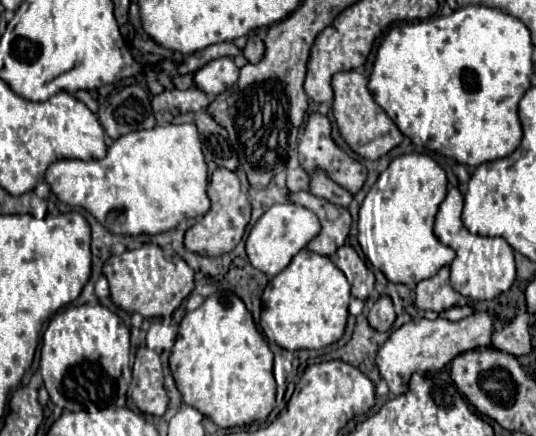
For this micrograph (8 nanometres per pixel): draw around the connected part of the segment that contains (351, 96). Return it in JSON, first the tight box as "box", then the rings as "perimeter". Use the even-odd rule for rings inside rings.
{"box":[332,70,402,160],"perimeter":[[[356,70],[334,74],[334,78],[332,78],[332,88],[334,88],[332,114],[336,118],[338,132],[344,138],[344,142],[358,156],[362,156],[366,160],[378,160],[380,156],[388,154],[394,146],[398,146],[402,142],[402,132],[386,116],[386,112],[374,102],[366,84],[368,84],[368,78]]]}

